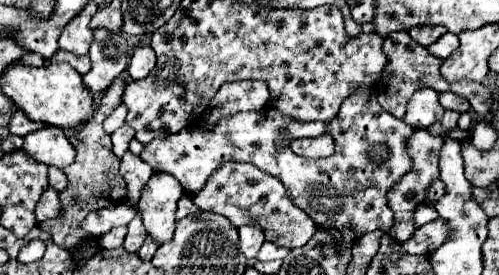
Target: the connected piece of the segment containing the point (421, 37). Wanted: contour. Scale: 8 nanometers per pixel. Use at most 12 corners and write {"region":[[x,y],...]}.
{"region":[[414,27],[410,37],[422,47],[438,41],[444,27]]}

